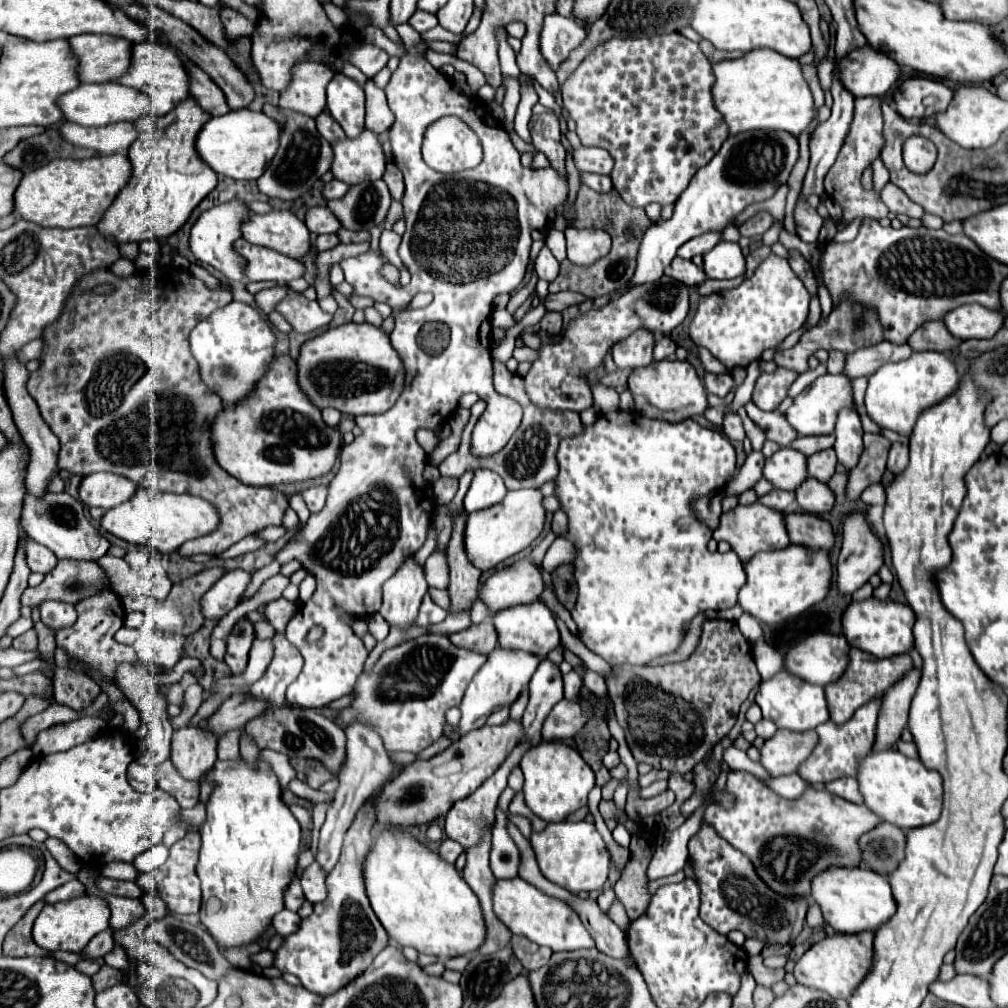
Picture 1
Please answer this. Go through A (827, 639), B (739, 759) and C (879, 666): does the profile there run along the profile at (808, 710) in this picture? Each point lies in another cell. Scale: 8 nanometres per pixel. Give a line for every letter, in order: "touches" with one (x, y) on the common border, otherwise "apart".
A: touches (803, 678)
B: apart
C: touches (826, 703)

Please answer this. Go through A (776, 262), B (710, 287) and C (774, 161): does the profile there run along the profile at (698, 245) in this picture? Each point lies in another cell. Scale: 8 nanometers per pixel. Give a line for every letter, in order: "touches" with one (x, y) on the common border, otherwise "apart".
A: apart
B: apart
C: touches (693, 238)

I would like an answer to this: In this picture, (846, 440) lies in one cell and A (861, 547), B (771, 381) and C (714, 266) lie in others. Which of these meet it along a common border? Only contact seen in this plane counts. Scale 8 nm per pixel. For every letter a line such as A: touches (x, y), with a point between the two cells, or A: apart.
A: apart
B: apart
C: apart

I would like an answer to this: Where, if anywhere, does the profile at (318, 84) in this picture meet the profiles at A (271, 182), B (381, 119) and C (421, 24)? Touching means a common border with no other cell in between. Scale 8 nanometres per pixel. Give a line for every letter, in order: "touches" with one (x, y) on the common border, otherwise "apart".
A: touches (301, 113)
B: apart
C: apart

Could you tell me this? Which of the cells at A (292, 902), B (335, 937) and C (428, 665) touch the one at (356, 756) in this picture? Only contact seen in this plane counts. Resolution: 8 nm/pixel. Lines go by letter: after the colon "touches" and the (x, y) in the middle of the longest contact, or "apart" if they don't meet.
A: apart
B: touches (344, 837)
C: touches (379, 735)

